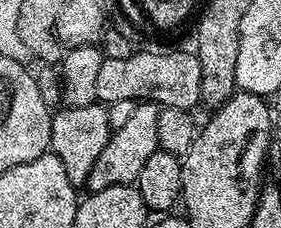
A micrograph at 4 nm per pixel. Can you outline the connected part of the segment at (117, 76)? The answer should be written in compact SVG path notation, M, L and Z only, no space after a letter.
M197 52L190 53L130 53L127 57L103 56L100 72L97 74L96 95L101 104L109 107L121 101L135 103L153 103L159 107L180 107L181 109L197 110L202 101L200 91L200 59Z

